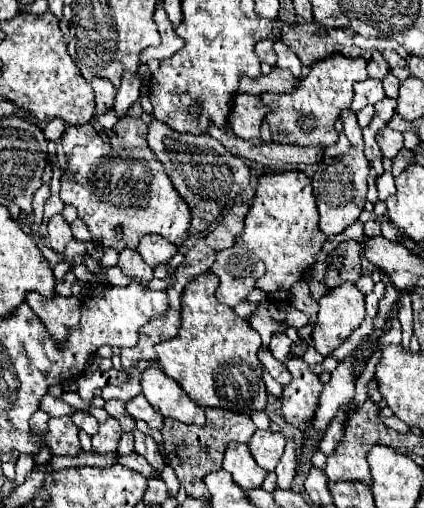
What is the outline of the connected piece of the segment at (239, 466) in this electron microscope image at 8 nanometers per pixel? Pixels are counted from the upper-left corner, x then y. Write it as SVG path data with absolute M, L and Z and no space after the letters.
M246 443L228 445L226 457L224 457L224 469L234 477L234 481L242 489L260 487L264 477L266 477L266 471L260 469L256 465L256 461L252 461L252 455L248 453L248 445Z

